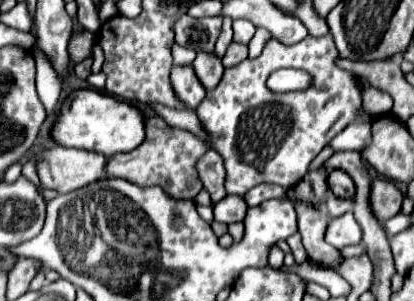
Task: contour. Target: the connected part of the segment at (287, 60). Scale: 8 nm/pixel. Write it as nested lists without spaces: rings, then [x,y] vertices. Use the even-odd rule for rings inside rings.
[[[331,34],[321,38],[307,36],[295,46],[279,44],[279,40],[271,38],[265,44],[261,56],[257,56],[255,60],[247,58],[241,64],[225,70],[221,82],[211,92],[207,92],[205,100],[199,104],[197,116],[203,122],[203,126],[209,130],[213,148],[225,160],[227,194],[245,196],[251,188],[259,184],[279,184],[285,190],[295,188],[295,184],[299,184],[299,180],[303,180],[303,176],[309,172],[309,164],[323,150],[323,146],[331,142],[347,124],[355,122],[363,114],[359,78],[355,78],[353,72],[337,66],[337,60],[339,60],[339,50],[335,48]],[[281,68],[305,70],[311,76],[309,88],[297,92],[283,92],[283,94],[271,92],[267,88],[267,78],[271,72]]]

